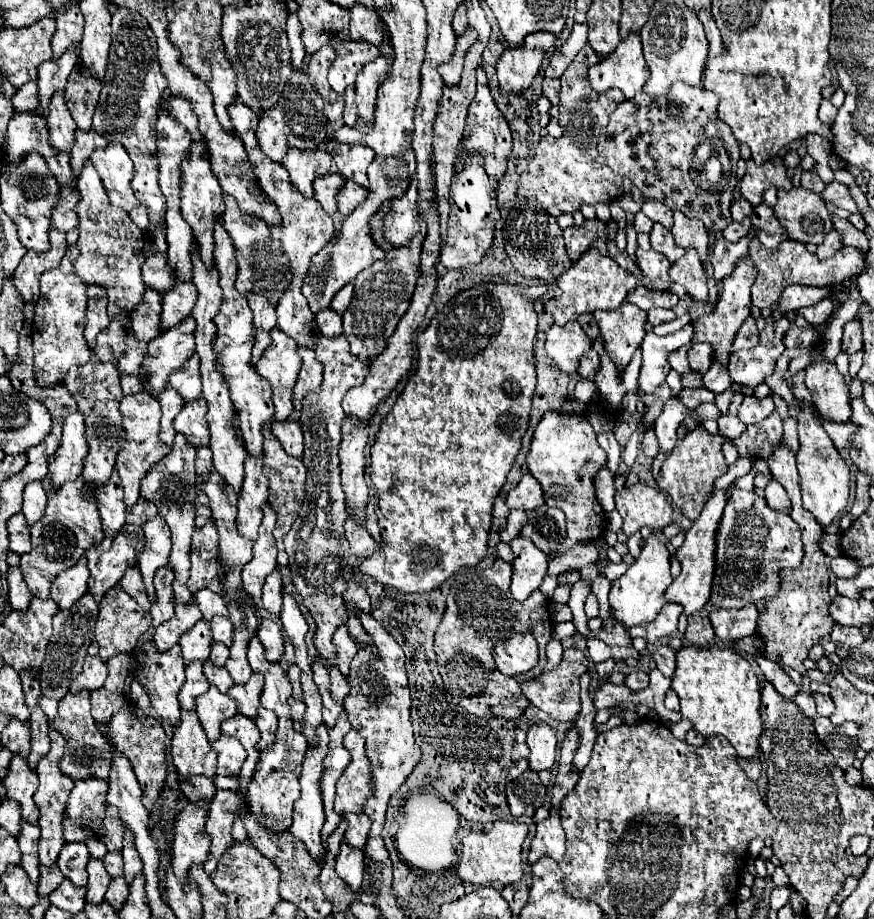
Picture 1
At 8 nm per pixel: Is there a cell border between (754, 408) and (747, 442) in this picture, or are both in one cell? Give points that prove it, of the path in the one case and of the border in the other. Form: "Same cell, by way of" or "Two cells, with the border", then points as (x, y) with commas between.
Two cells, with the border (746, 425), (756, 424), (757, 422), (764, 420), (765, 418), (767, 418), (767, 416), (770, 416), (773, 412), (776, 411)

